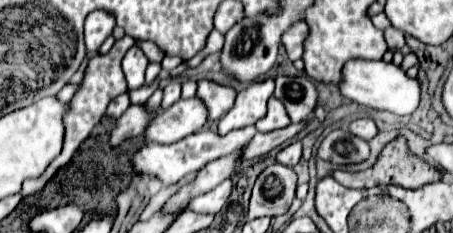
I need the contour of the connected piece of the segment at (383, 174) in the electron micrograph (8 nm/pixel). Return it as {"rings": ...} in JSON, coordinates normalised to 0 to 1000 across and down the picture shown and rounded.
{"rings":[[[874,584],[852,635],[839,652],[826,712],[799,730],[799,738],[764,738],[764,730],[737,730],[728,755],[751,781],[764,807],[821,807],[834,790],[879,790],[883,773],[905,798],[914,798],[914,661],[901,635],[901,609],[892,584]]]}

